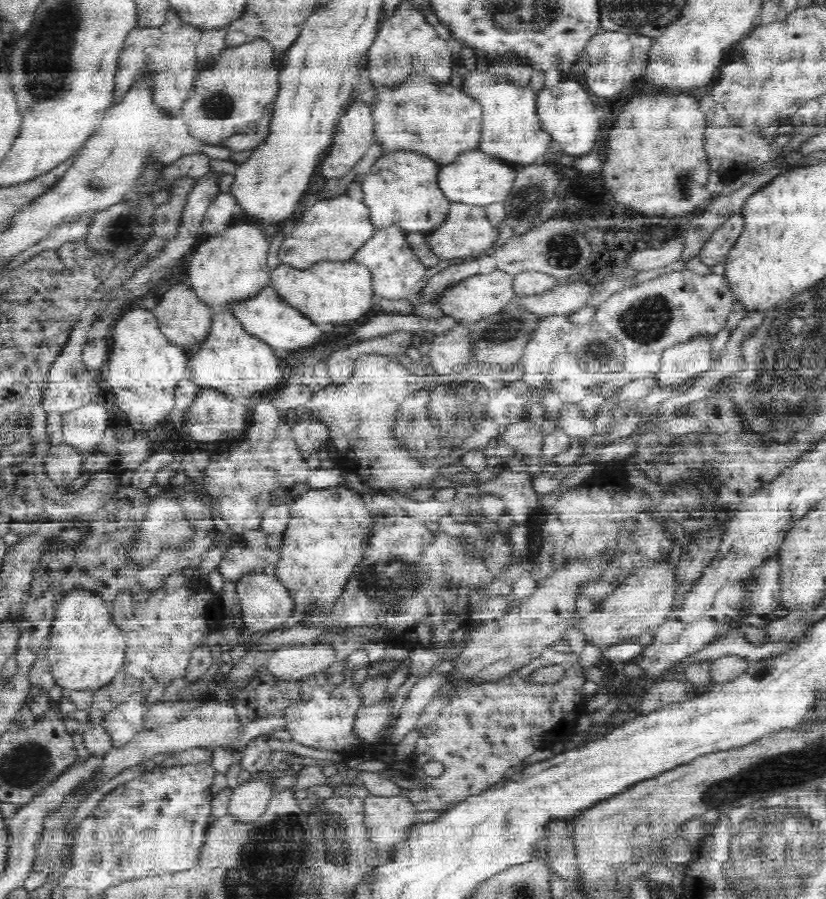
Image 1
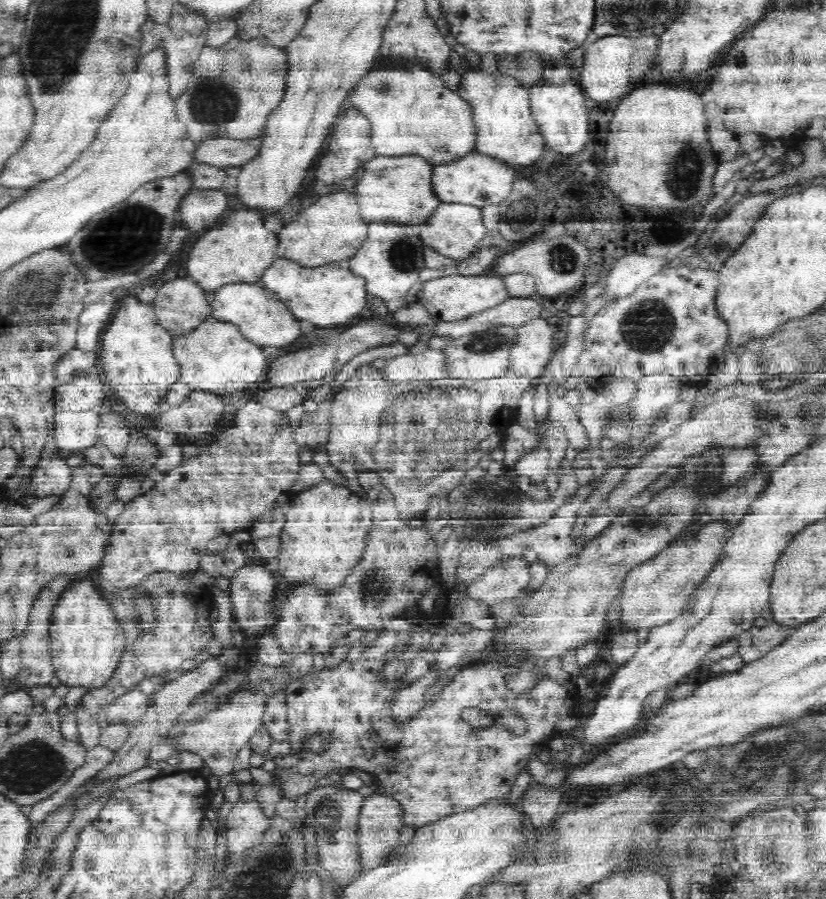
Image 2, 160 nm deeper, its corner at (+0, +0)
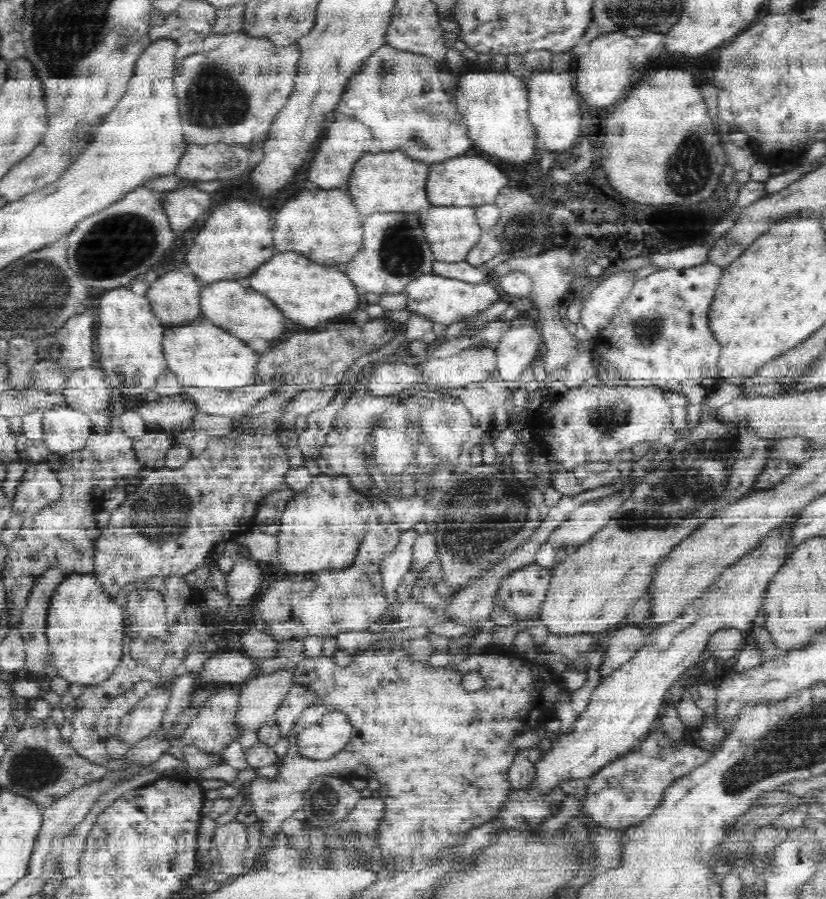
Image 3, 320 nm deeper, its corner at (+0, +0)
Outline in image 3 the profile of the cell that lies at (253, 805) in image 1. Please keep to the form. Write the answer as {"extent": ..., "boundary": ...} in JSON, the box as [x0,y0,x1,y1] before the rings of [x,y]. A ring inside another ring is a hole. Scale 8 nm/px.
{"extent":[214,818,248,876],"boundary":[[[235,818],[226,824],[218,826],[214,834],[214,840],[217,843],[220,852],[221,861],[219,870],[229,873],[231,876],[241,876],[244,872],[244,852],[248,848],[248,826],[241,820]]]}

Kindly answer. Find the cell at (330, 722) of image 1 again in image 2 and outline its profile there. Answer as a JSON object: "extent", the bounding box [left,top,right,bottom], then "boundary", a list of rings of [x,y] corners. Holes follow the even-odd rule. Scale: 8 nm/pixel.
{"extent":[273,658,582,827],"boundary":[[[360,658],[351,662],[342,660],[336,668],[314,671],[309,677],[297,680],[285,690],[291,755],[297,753],[303,757],[293,769],[287,770],[279,766],[278,770],[273,772],[283,780],[279,786],[285,798],[296,801],[300,795],[307,794],[314,786],[326,782],[325,775],[328,772],[343,772],[348,768],[357,767],[374,779],[381,780],[385,794],[402,803],[403,821],[406,825],[420,827],[438,818],[444,818],[452,812],[458,812],[462,808],[470,808],[494,796],[508,794],[516,780],[516,775],[525,768],[530,760],[530,754],[534,754],[536,744],[539,744],[537,748],[550,751],[550,740],[559,735],[556,732],[556,724],[566,718],[572,718],[578,701],[582,700],[578,695],[576,677],[563,669],[561,659],[548,660],[544,668],[552,674],[549,674],[544,682],[540,682],[538,686],[534,685],[532,690],[522,694],[512,693],[506,687],[504,678],[508,674],[518,674],[520,672],[518,667],[526,665],[525,661],[509,664],[476,662],[462,668],[450,684],[443,688],[444,692],[436,698],[436,702],[418,714],[420,716],[418,720],[412,720],[410,724],[396,728],[392,720],[388,720],[390,718],[388,714],[391,712],[388,696],[392,694],[392,686],[396,686],[396,683],[380,683],[376,679],[383,665],[384,661],[381,659],[368,661]],[[468,708],[478,708],[486,716],[494,717],[503,709],[515,709],[525,720],[528,729],[524,734],[516,736],[499,724],[485,728],[470,728],[470,724],[462,718],[462,712]],[[318,739],[321,740],[322,750],[320,752],[308,750],[310,742]],[[334,766],[339,770],[331,770]],[[312,770],[317,770],[319,773],[310,777],[308,774]]]}

